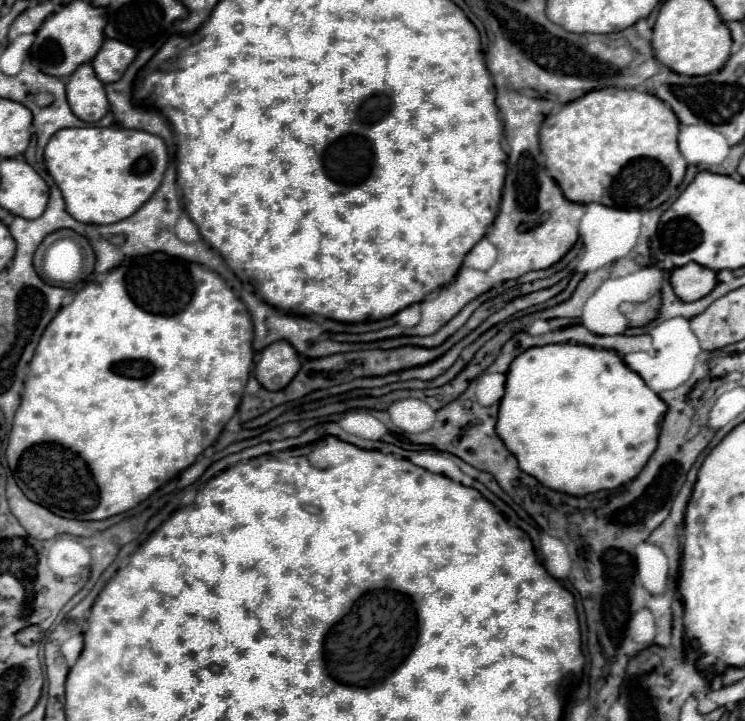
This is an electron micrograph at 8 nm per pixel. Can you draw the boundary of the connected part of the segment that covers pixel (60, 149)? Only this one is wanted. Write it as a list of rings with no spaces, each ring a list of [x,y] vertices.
[[[62,128],[44,150],[50,176],[58,184],[68,214],[84,224],[114,224],[136,212],[162,182],[168,150],[160,136],[128,128]]]

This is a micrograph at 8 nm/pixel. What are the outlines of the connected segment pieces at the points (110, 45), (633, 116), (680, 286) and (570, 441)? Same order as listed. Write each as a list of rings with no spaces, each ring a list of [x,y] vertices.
[[[108,38],[108,40],[104,40],[96,58],[92,60],[92,68],[96,68],[96,76],[100,76],[100,80],[104,84],[110,84],[110,82],[116,82],[122,78],[126,68],[132,64],[134,56],[136,56],[136,48],[132,48],[120,40]]]
[[[600,88],[600,90],[586,92],[584,96],[580,96],[580,100],[572,100],[568,104],[564,104],[564,108],[558,114],[550,114],[544,120],[544,124],[540,128],[540,150],[542,150],[544,158],[546,158],[548,172],[558,182],[558,186],[562,188],[562,192],[564,192],[564,196],[568,200],[578,202],[578,204],[598,202],[598,204],[612,206],[612,208],[620,208],[620,210],[650,210],[650,208],[656,208],[662,202],[666,202],[670,198],[670,192],[676,190],[676,186],[684,178],[686,160],[680,156],[680,150],[678,150],[678,128],[680,128],[680,122],[678,122],[676,114],[672,112],[672,108],[668,108],[656,96],[652,96],[648,92],[638,92],[636,88]]]
[[[686,264],[670,272],[670,284],[676,296],[680,296],[680,300],[694,302],[710,294],[718,280],[716,272],[710,268],[704,268],[700,264]]]
[[[548,344],[522,352],[506,374],[506,394],[500,400],[496,432],[518,458],[520,470],[544,486],[572,496],[612,490],[634,480],[658,444],[666,402],[652,392],[642,376],[624,364],[618,352],[584,344]]]

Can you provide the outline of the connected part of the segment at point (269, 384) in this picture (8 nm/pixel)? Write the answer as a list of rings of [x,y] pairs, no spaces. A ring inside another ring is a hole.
[[[286,340],[266,346],[254,368],[254,376],[266,390],[282,390],[300,370],[298,352]]]

